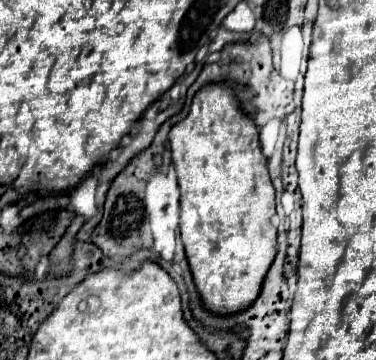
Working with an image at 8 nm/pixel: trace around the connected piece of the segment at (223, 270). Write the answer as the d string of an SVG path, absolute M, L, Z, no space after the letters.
M204 86L194 96L190 114L170 130L172 162L180 186L180 234L202 306L216 316L244 312L260 296L264 276L272 266L278 242L272 218L276 214L274 186L260 150L258 130L236 110L236 96L228 86Z

